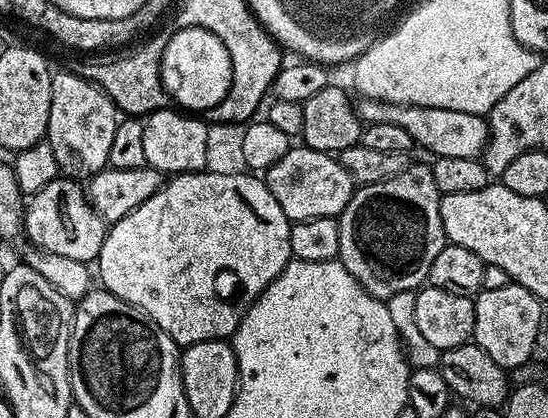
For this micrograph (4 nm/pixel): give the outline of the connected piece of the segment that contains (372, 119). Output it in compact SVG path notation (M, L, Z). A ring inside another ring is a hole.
M362 98L356 104L357 114L362 124L382 123L383 125L399 125L399 129L407 129L411 133L414 144L418 148L430 151L433 157L471 157L481 159L489 140L489 120L484 115L463 113L459 109L439 109L423 105L399 105L384 103L378 99Z

